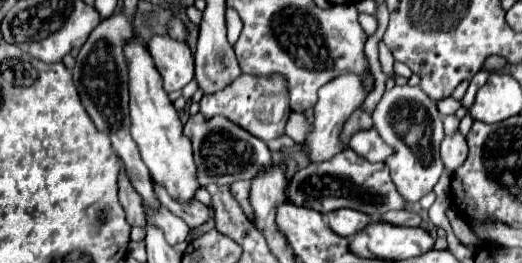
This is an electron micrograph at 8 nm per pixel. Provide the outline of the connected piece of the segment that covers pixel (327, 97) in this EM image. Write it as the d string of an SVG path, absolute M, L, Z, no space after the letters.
M356 74L340 76L338 80L332 80L318 90L318 102L314 106L314 124L312 124L312 130L306 134L306 148L308 148L310 162L314 162L314 164L326 162L332 156L336 156L340 150L344 150L346 144L340 140L342 126L344 126L346 118L364 102L366 94L368 92L364 90L360 76L356 76Z

